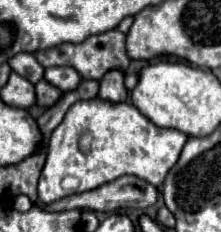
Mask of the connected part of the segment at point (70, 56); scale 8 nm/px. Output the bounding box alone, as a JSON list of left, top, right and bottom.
[34,31,130,79]

